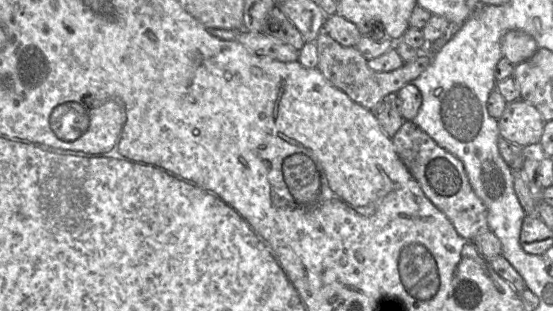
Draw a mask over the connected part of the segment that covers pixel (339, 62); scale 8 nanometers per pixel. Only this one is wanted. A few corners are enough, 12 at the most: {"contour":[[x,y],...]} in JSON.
{"contour":[[323,29],[315,40],[325,79],[370,110],[429,66],[415,61],[376,72],[356,47]]}

